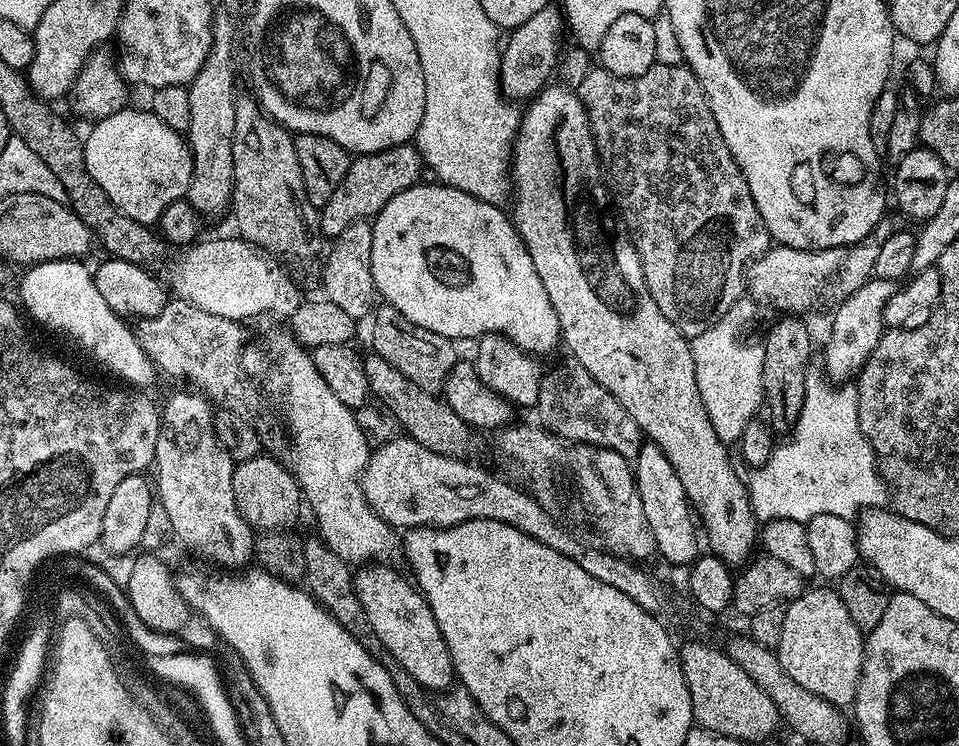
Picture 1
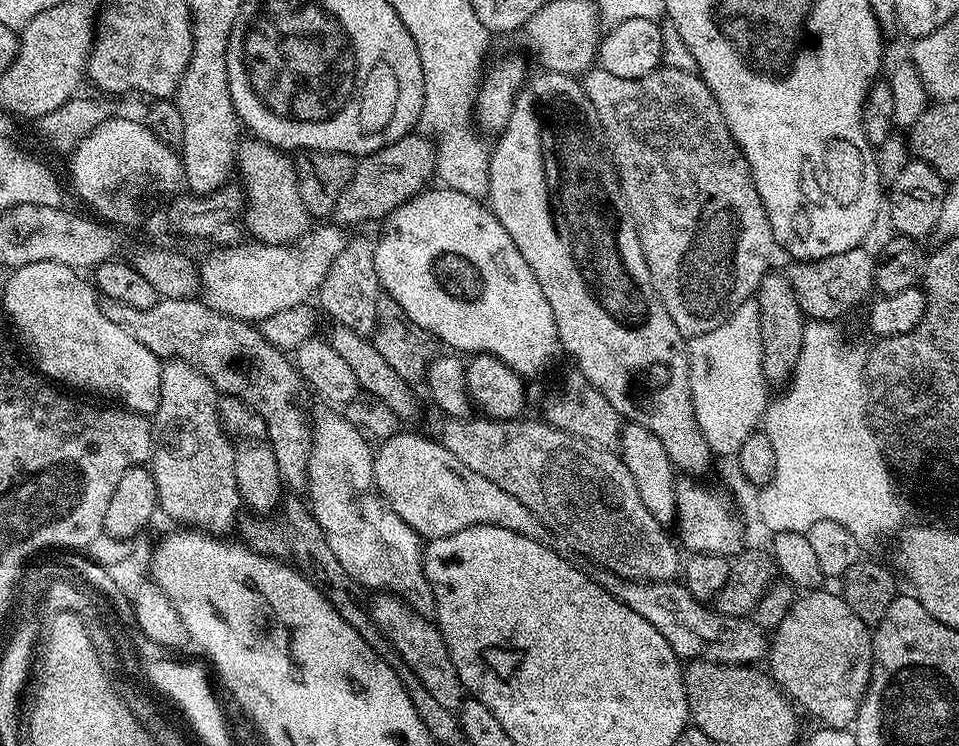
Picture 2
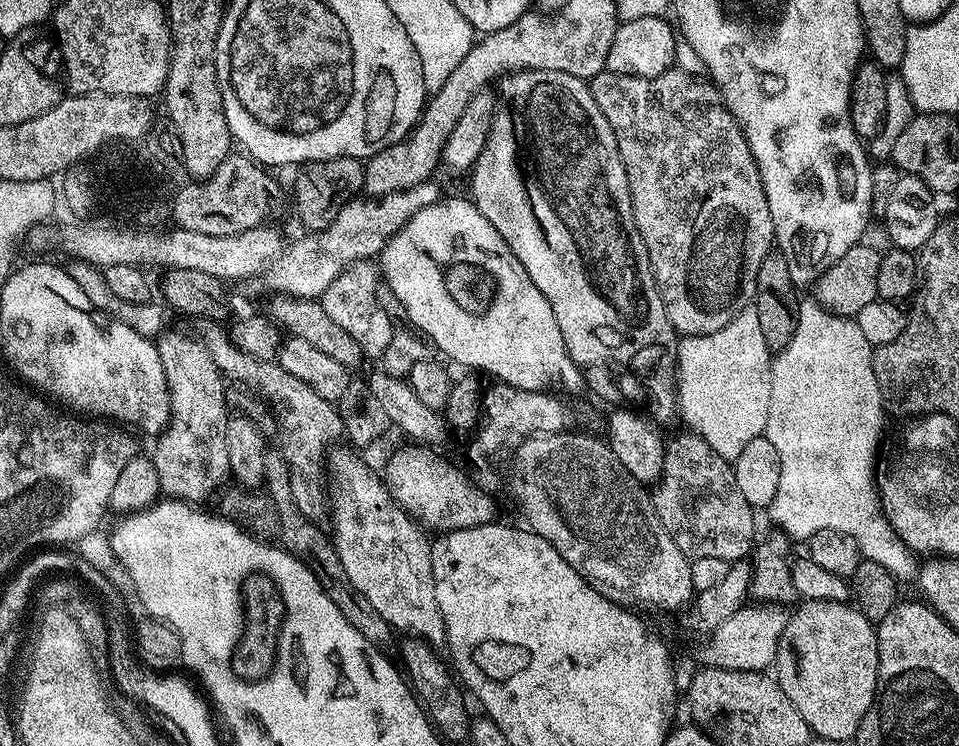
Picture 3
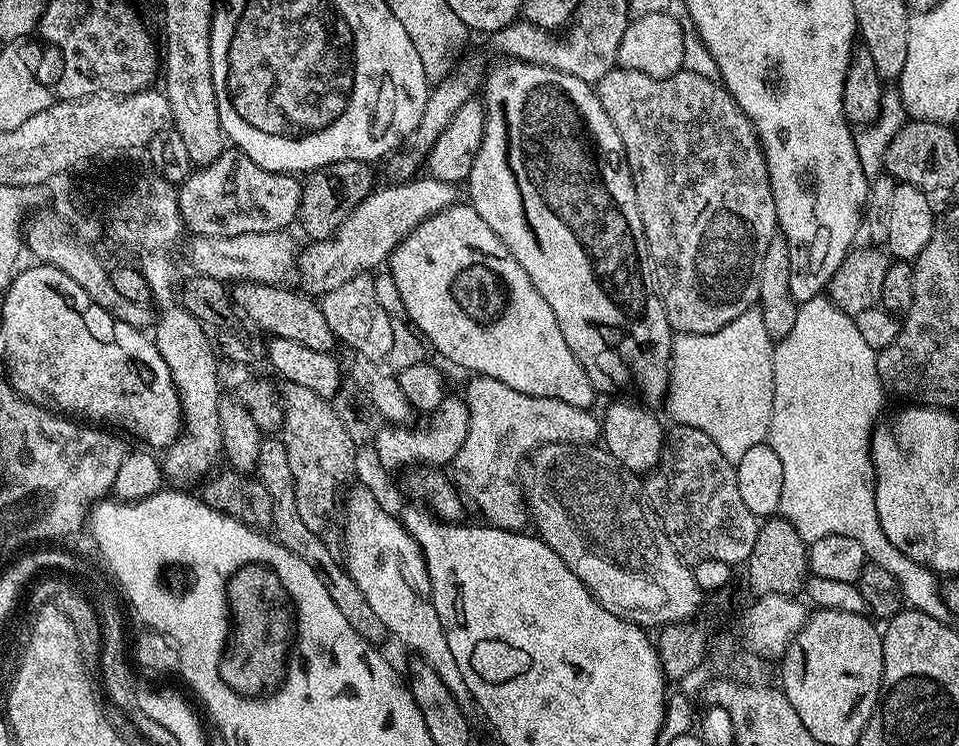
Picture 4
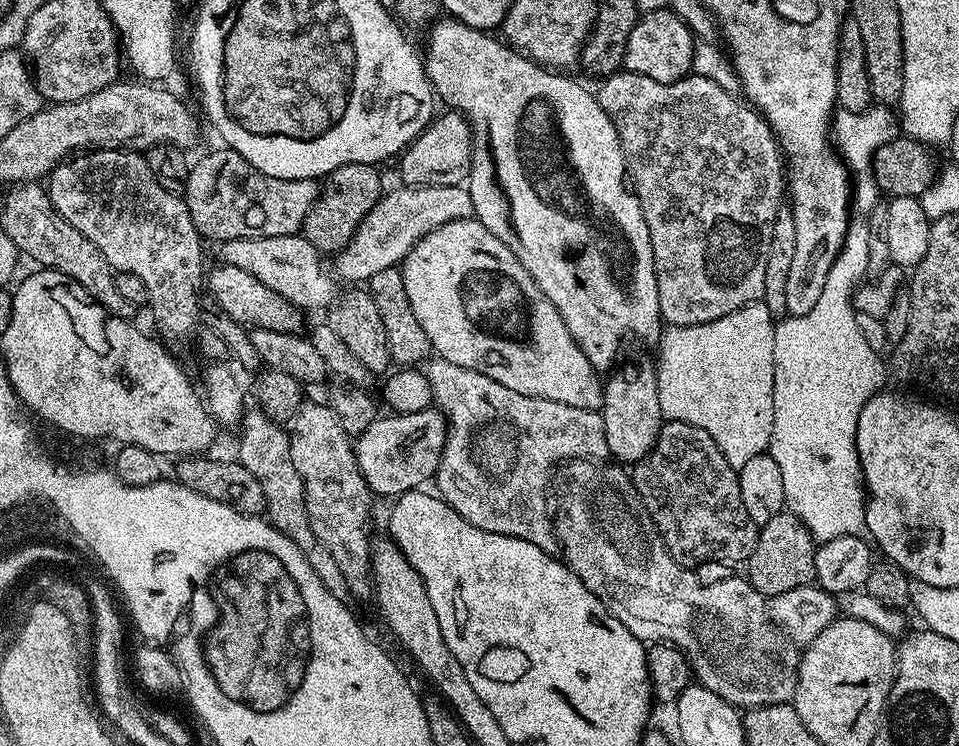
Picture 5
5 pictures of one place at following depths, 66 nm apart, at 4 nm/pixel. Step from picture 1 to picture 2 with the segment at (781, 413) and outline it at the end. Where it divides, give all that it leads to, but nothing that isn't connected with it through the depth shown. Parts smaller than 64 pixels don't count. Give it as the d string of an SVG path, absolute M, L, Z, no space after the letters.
M769 270L762 278L759 288L756 289L754 299L760 307L760 325L762 326L762 362L765 380L771 385L791 379L796 368L798 356L802 350L802 334L806 317L801 312L796 301L796 291L792 289L792 281L776 270Z

